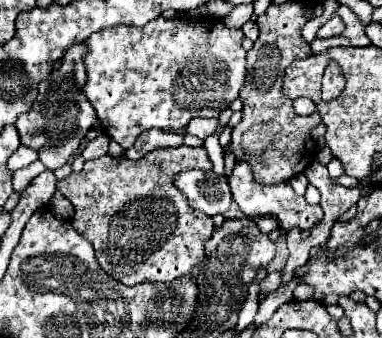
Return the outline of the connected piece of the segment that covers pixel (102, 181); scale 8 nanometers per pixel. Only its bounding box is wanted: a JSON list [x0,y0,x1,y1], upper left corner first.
[57,146,215,286]

